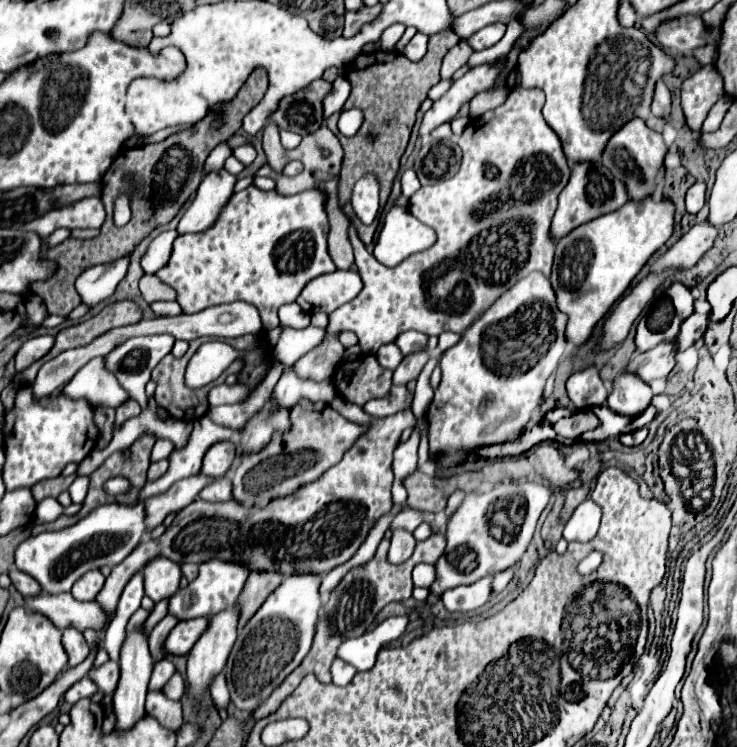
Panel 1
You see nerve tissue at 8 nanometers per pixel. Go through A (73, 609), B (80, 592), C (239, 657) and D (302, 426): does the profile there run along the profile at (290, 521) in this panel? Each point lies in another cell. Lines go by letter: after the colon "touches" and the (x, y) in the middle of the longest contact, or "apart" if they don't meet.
A: touches (102, 607)
B: touches (101, 589)
C: touches (304, 572)
D: touches (323, 472)

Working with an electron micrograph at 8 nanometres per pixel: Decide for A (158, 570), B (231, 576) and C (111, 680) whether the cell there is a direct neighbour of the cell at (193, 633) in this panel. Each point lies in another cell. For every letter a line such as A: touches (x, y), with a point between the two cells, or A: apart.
A: apart
B: touches (194, 617)
C: apart

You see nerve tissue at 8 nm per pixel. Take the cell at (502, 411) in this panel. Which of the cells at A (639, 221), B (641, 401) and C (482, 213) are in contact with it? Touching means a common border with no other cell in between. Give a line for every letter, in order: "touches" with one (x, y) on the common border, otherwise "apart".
A: touches (558, 307)
B: apart
C: touches (503, 294)

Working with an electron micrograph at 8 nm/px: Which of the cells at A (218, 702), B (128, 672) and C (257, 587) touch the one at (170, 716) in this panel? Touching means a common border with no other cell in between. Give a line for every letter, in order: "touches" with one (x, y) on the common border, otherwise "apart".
A: apart
B: touches (144, 702)
C: apart

